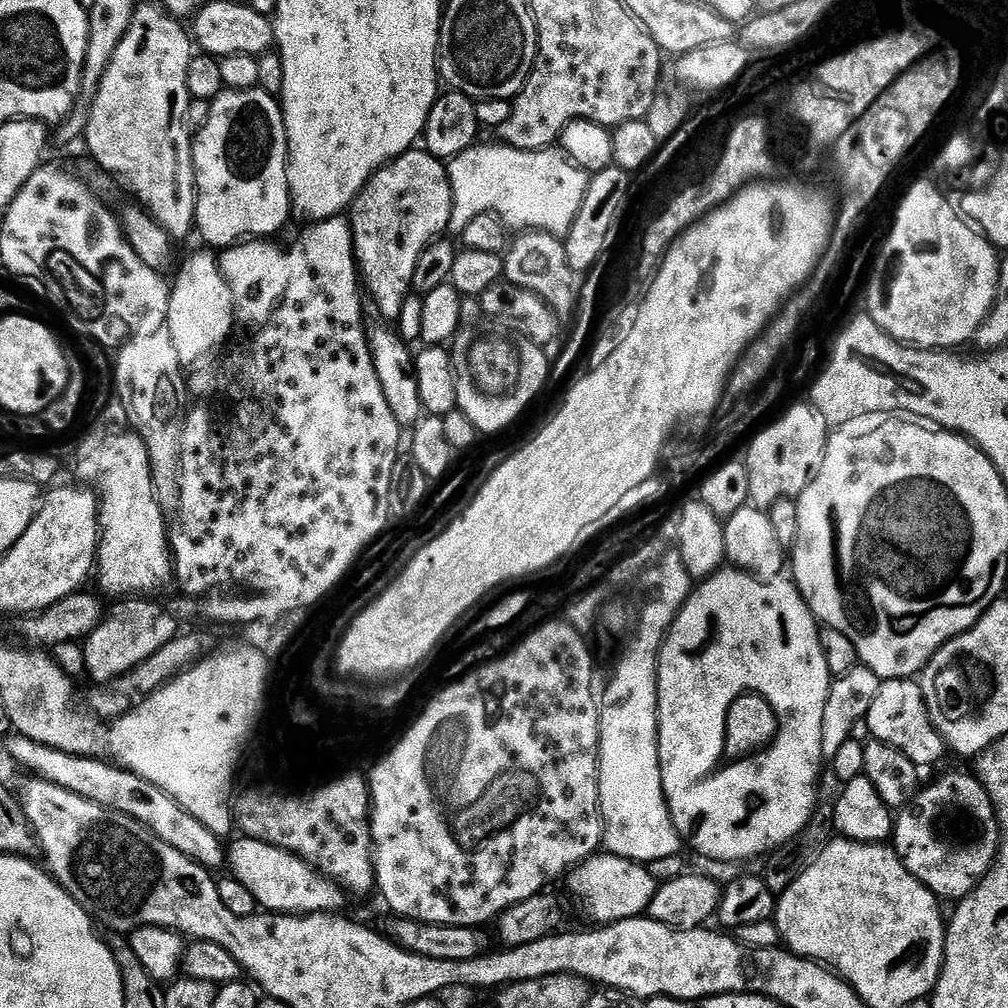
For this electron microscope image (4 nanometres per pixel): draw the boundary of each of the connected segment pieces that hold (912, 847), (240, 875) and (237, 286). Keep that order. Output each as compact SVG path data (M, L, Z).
M975 775L948 776L941 784L932 784L929 788L927 785L917 794L916 799L895 817L895 850L902 858L906 870L910 870L910 874L921 880L937 898L959 902L979 886L996 863L1000 846L1000 826L995 819L989 818L992 815L988 792Z
M241 837L236 851L228 860L228 866L231 877L242 882L254 894L257 903L268 912L285 915L312 915L314 912L334 914L342 910L340 908L346 899L340 885L307 860L260 840Z
M252 238L247 242L237 242L231 248L223 249L218 263L220 273L224 276L228 288L232 291L232 302L234 312L237 317L240 316L248 324L263 326L272 319L273 312L276 311L277 304L284 299L284 291L288 288L288 278L290 275L290 260L284 257L284 252L273 241L268 238Z

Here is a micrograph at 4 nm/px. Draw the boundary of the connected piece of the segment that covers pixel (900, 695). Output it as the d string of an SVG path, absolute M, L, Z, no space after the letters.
M915 679L883 681L878 694L874 694L874 702L870 702L867 724L872 731L870 736L873 741L897 748L916 765L936 764L943 758L944 752L946 753L946 745L941 736L938 734L924 736L926 697Z

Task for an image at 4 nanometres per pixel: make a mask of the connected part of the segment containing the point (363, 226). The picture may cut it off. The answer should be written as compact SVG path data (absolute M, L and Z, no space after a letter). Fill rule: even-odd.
M409 150L377 170L350 208L352 239L363 287L372 295L377 310L388 320L396 320L403 314L404 303L413 291L412 280L419 260L433 241L449 231L452 223L452 184L448 180L445 161L431 156L426 150L416 151Z

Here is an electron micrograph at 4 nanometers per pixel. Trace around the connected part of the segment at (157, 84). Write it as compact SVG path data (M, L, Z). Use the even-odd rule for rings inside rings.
M141 3L133 14L132 25L126 30L125 37L122 38L121 45L114 52L113 60L109 64L109 68L105 70L104 77L100 79L98 87L95 89L92 97L92 112L89 114L89 124L86 133L86 141L88 140L88 148L92 151L92 156L105 168L108 172L113 172L116 176L128 180L130 187L136 191L136 196L145 204L147 211L163 229L168 232L174 239L180 240L183 236L193 235L194 221L196 219L196 185L193 180L194 169L192 167L192 146L193 137L188 136L188 128L184 125L184 119L188 116L188 104L190 105L190 97L188 87L186 86L186 70L190 66L194 55L194 44L190 39L189 29L183 28L181 21L177 17L170 16L165 12L159 3L144 4Z

